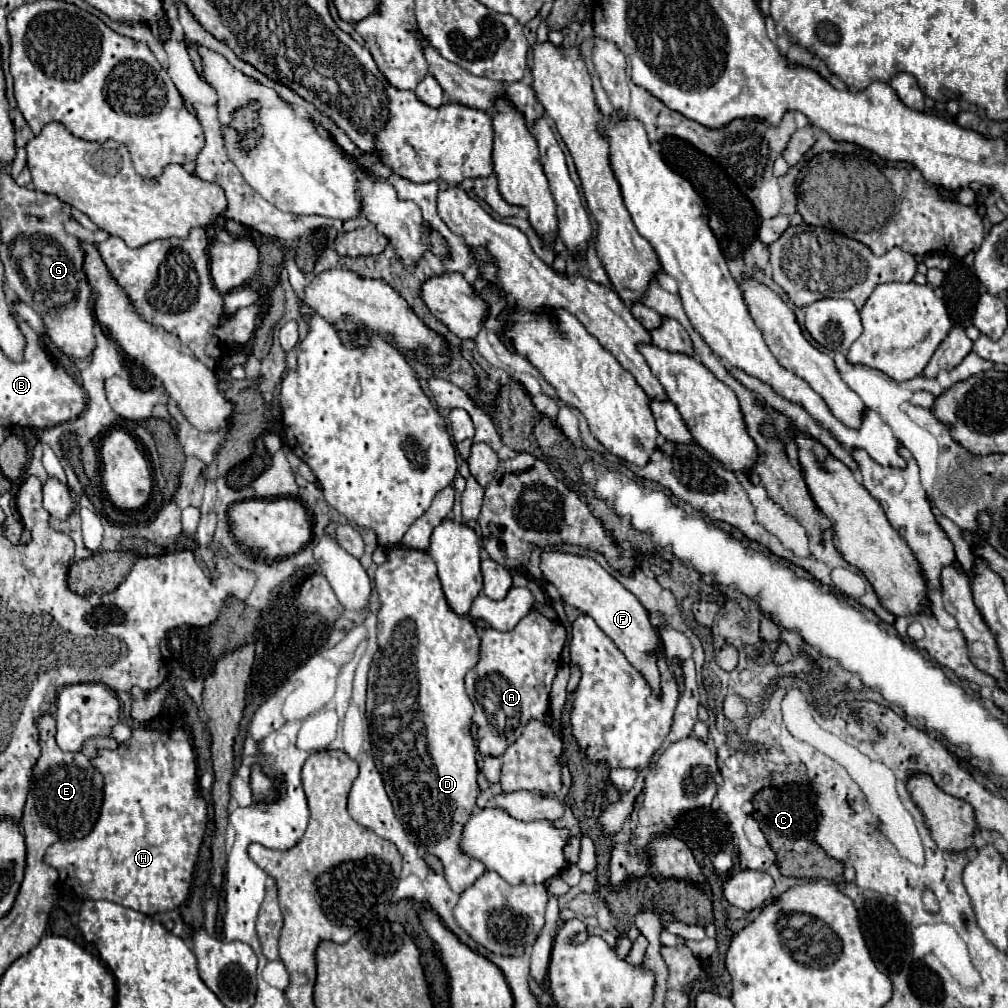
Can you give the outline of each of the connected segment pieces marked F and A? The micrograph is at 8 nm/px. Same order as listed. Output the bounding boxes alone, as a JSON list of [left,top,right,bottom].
[[540,551,660,693],[466,611,566,757]]

